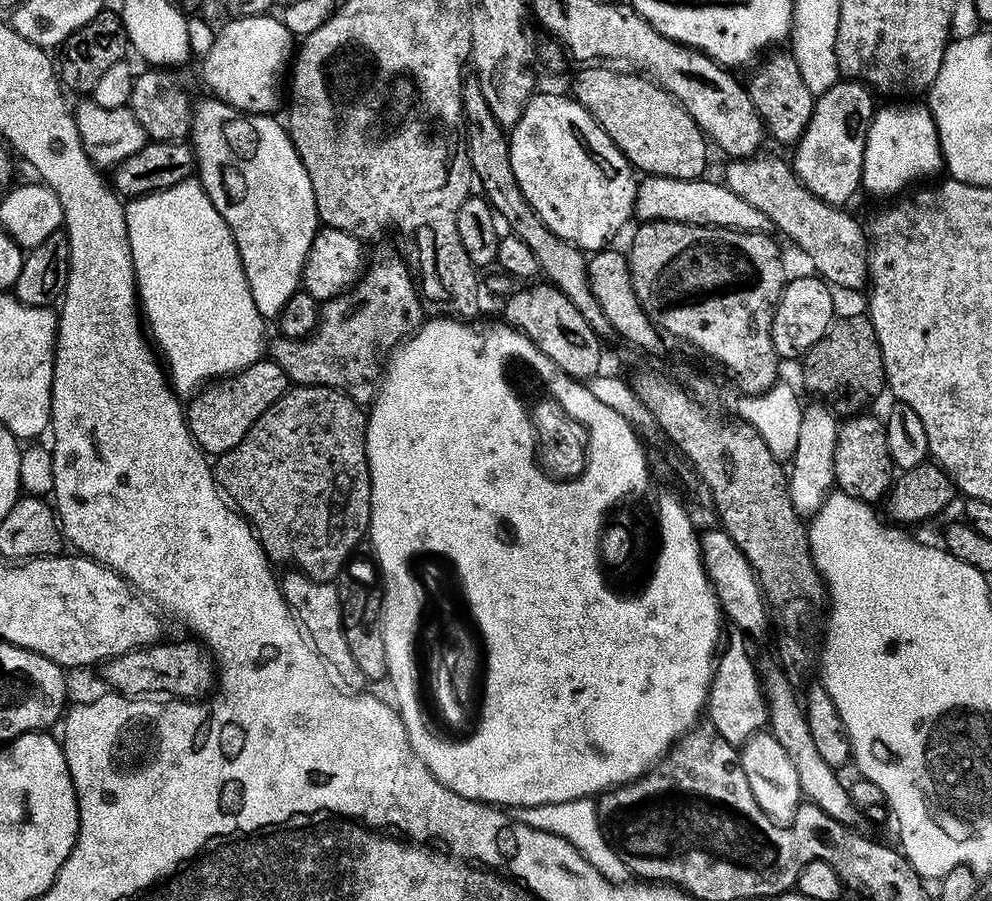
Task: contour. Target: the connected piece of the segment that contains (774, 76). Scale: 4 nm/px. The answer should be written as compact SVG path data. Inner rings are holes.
M791 53L769 55L762 66L758 67L747 81L748 96L754 102L755 110L764 123L767 135L782 143L795 145L804 133L813 114L816 96L808 90L798 70L796 59Z

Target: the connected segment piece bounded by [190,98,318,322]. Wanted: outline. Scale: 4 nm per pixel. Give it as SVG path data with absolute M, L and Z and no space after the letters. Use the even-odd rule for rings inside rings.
M209 99L195 105L190 131L198 183L210 198L214 210L222 214L226 226L232 231L242 270L250 286L250 298L254 298L258 314L263 316L265 321L272 322L302 284L304 265L308 263L308 251L318 231L314 186L310 186L310 174L306 174L306 166L302 166L302 158L292 145L287 131L276 132L276 124L272 121L274 119L261 119L260 128L264 132L256 132L258 120L255 115L240 112L220 99Z

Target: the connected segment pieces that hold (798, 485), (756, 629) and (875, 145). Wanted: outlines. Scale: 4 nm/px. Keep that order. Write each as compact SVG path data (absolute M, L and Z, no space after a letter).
M814 401L818 402L810 405L807 403L803 407L798 446L796 446L795 454L790 459L786 480L788 497L795 511L801 516L815 515L835 485L834 450L837 446L840 424L829 405L826 407L820 403L823 401Z
M713 526L699 533L700 537L700 561L704 563L704 573L708 575L708 581L712 584L712 591L716 594L716 601L720 604L721 613L733 621L735 627L741 628L749 637L764 632L770 624L770 612L764 602L764 593L760 590L760 583L756 580L754 570L738 550L734 538L726 534L723 528Z
M910 104L908 106L886 106L879 107L867 130L862 188L876 196L897 195L903 184L908 184L911 180L918 180L931 174L931 172L941 171L942 157L940 154L940 140L936 137L936 124L932 120L932 112L927 105Z

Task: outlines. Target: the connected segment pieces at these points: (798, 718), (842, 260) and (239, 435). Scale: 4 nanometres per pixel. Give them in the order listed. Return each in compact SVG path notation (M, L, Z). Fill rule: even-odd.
M773 666L768 673L763 673L762 687L764 701L768 704L768 722L772 736L790 754L790 762L794 762L794 770L798 770L798 782L805 801L817 804L822 811L830 814L830 818L841 822L851 821L854 805L849 796L849 789L840 785L837 769L831 768L818 754L814 746L814 738L810 738L810 726L802 702L796 698L797 689L786 678L784 669Z
M764 155L733 159L722 176L723 183L734 190L738 198L746 198L750 206L762 210L773 229L777 228L786 239L793 240L806 252L816 267L816 276L837 289L863 289L867 275L865 225L860 225L850 213L844 212L848 210L843 207L827 204L811 193L793 172L793 165L787 159L775 160Z
M261 358L241 372L234 372L219 382L209 383L186 404L188 429L194 442L209 457L224 456L234 446L238 446L242 438L246 438L254 422L258 422L258 418L262 418L262 414L266 414L274 402L283 398L289 387L288 375L271 358Z

